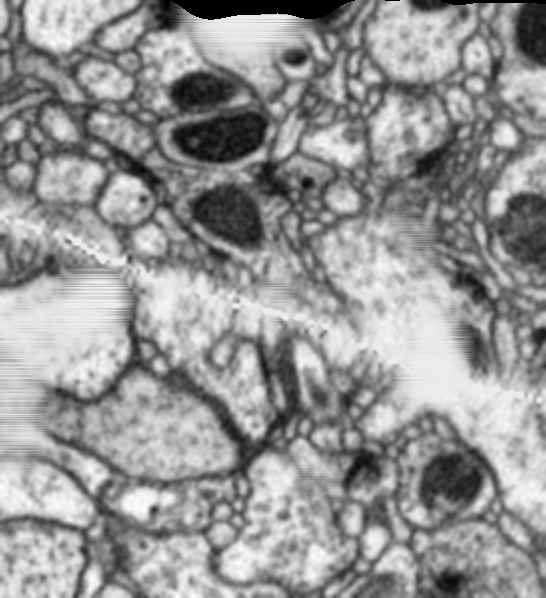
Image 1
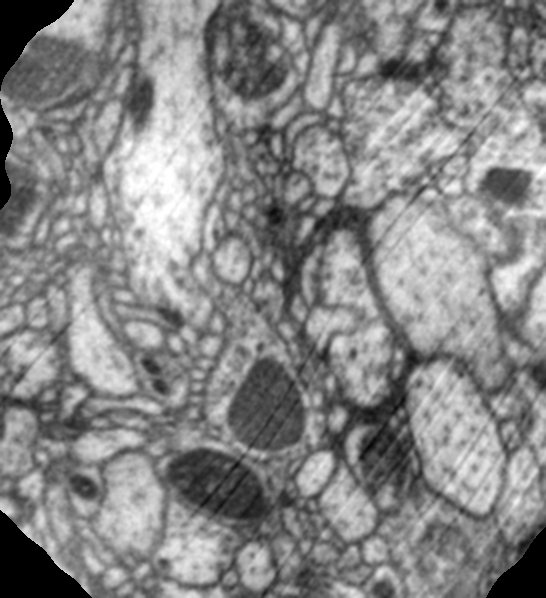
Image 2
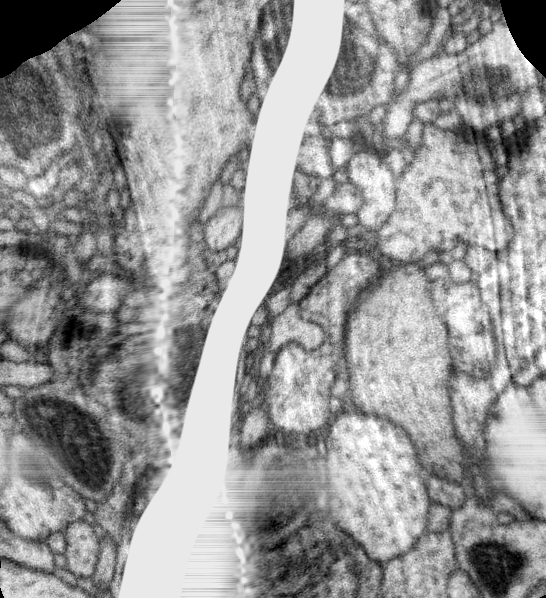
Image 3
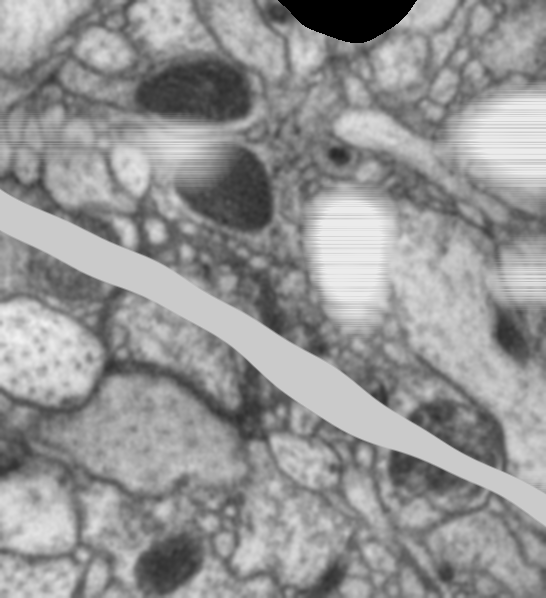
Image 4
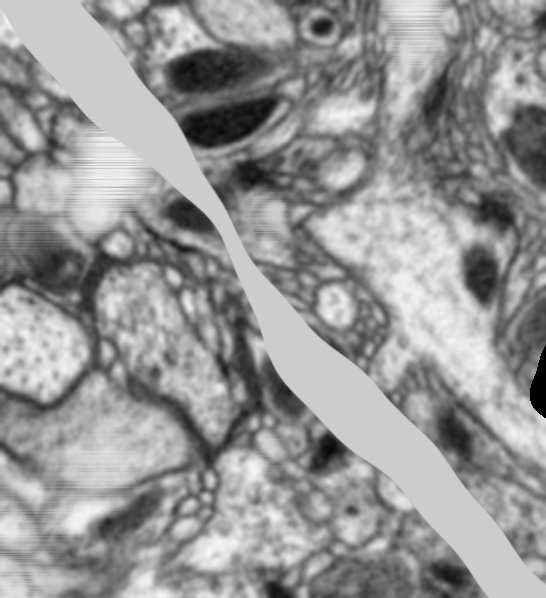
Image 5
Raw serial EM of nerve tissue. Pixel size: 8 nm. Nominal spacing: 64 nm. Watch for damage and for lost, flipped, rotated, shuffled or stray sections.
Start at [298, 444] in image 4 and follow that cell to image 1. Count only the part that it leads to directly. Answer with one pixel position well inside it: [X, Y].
[311, 461]

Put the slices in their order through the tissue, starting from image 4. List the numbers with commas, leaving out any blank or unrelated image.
4, 2, 3, 1, 5

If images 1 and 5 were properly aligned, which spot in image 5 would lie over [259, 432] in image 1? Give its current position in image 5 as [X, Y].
[223, 427]

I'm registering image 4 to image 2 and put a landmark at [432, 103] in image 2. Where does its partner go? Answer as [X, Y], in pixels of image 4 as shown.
[283, 582]

